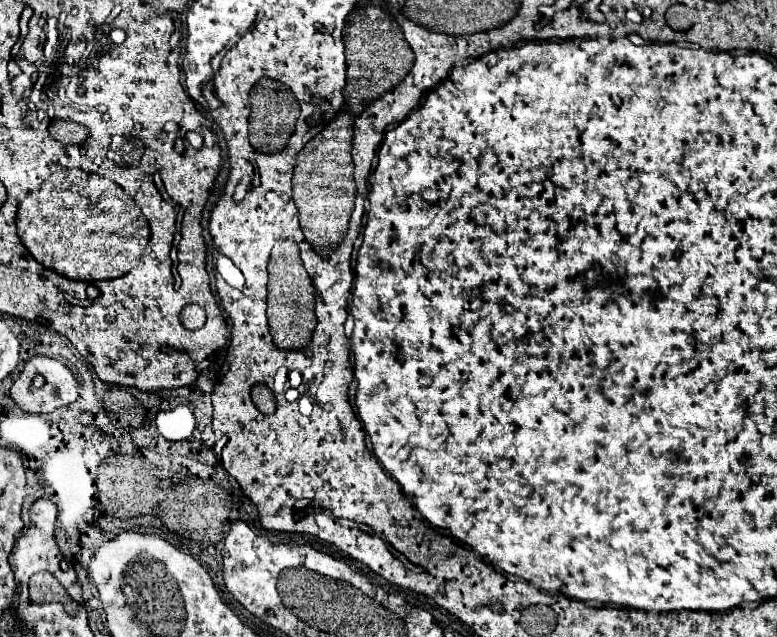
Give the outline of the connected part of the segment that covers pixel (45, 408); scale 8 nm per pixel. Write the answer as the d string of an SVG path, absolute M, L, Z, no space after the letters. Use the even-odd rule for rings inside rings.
M32 357L32 359L28 359L28 363L26 363L24 371L20 373L20 377L10 387L10 397L26 413L52 413L54 409L70 405L78 399L78 383L76 383L72 371L66 365L62 365L60 361L50 359L50 357ZM36 373L46 377L46 385L38 391L30 391L30 383L32 383L32 377Z

